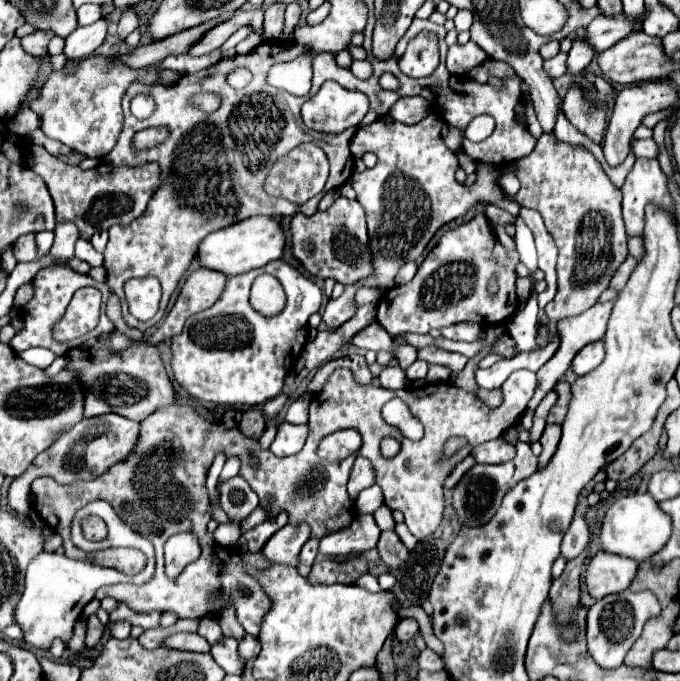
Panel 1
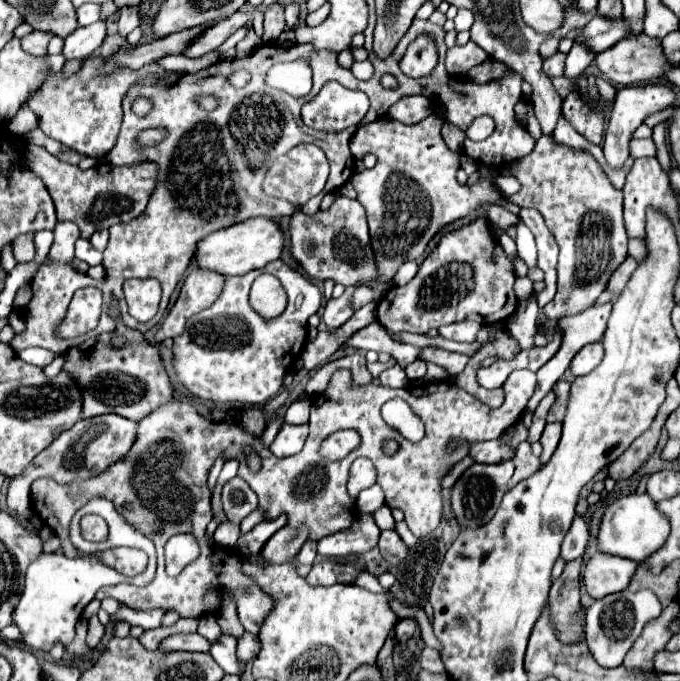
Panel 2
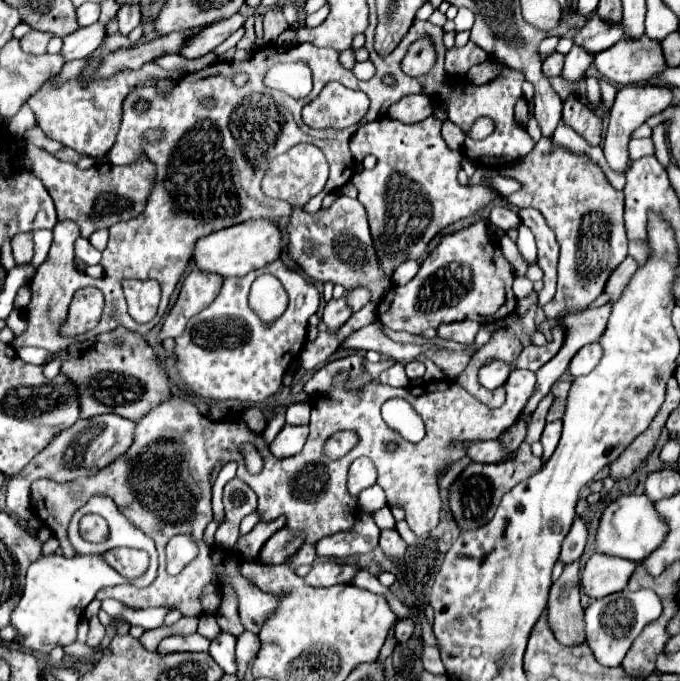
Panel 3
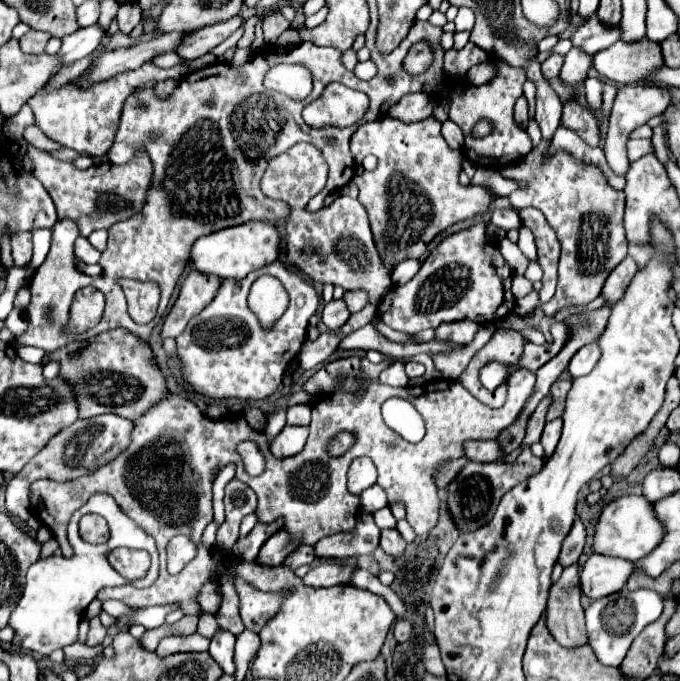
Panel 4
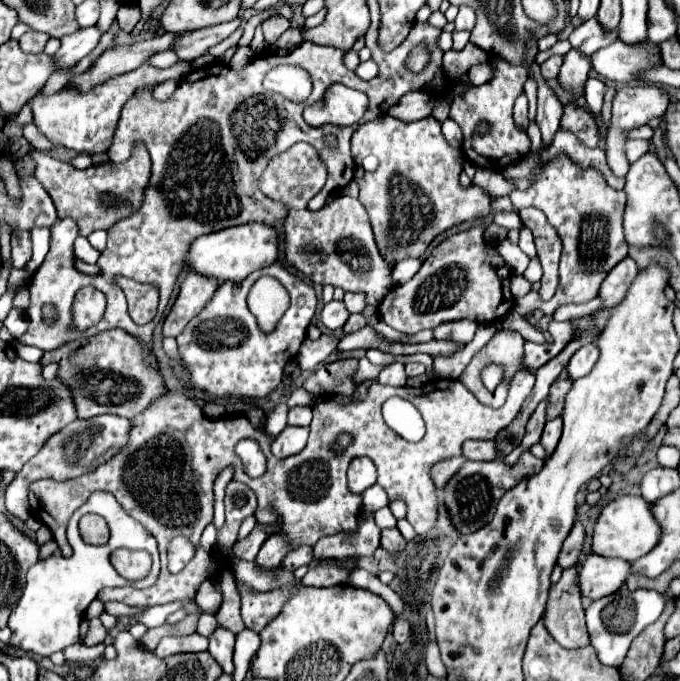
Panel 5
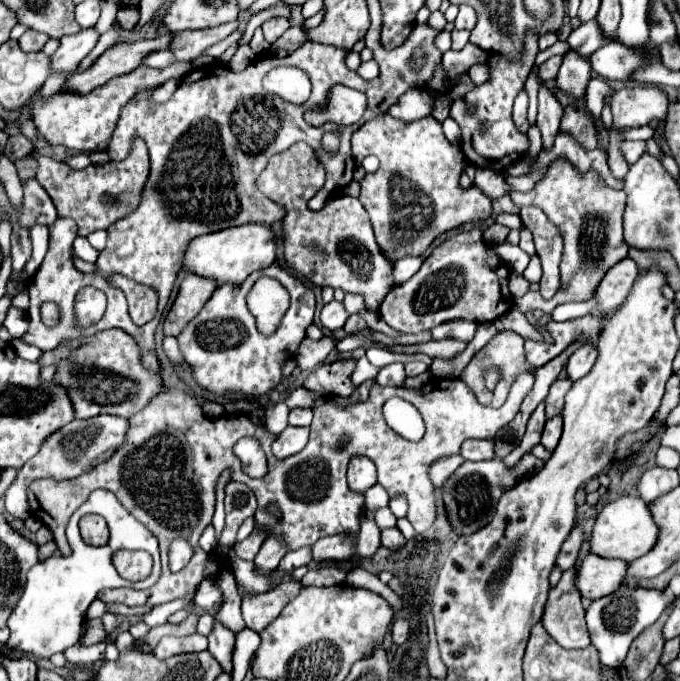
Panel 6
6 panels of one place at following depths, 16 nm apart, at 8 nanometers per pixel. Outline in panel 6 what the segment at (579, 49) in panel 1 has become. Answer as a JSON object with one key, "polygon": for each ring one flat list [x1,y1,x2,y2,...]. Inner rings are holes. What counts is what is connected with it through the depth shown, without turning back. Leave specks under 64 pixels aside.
{"polygon":[[570,50,564,56,564,62,560,66,560,72,556,76,558,86,572,94,574,98,584,98,586,96,586,84,590,80,590,62,588,58,580,56,576,50]]}

